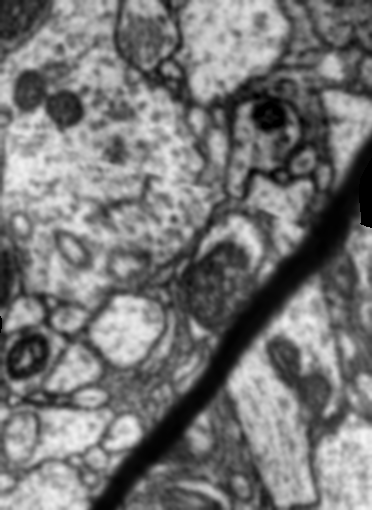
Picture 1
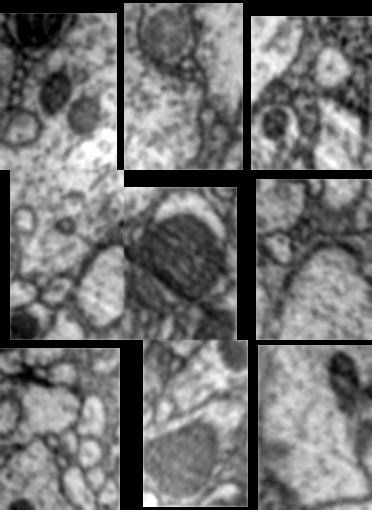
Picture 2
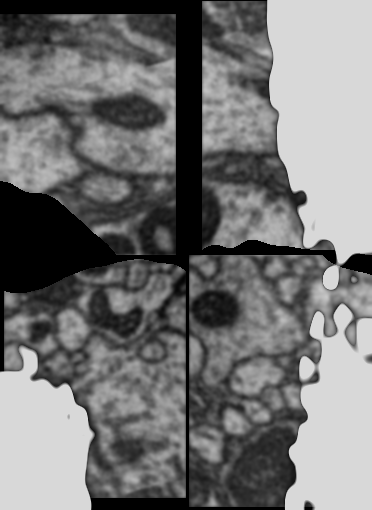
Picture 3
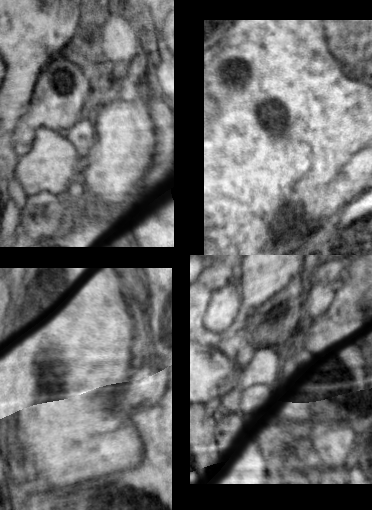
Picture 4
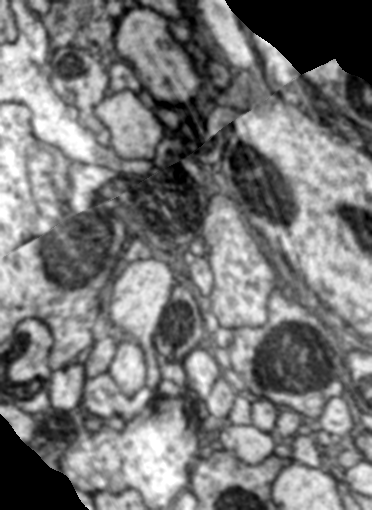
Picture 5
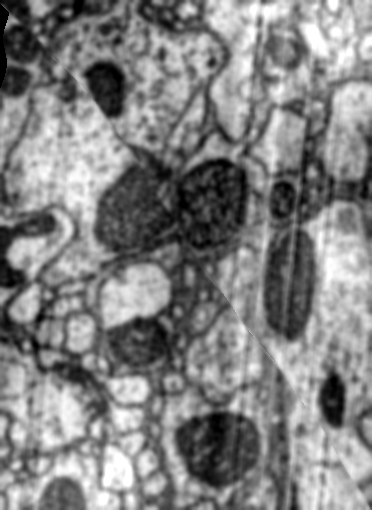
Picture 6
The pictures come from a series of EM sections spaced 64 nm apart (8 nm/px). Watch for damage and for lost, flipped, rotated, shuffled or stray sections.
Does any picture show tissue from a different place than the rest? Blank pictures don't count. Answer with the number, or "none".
none

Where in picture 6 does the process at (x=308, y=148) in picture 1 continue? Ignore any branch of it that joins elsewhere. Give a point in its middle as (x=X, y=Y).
(x=317, y=111)

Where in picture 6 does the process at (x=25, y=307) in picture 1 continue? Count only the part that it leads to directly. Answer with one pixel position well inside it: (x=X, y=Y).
(x=25, y=309)

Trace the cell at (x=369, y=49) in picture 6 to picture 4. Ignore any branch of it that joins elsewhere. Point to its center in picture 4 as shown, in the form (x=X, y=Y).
(x=138, y=68)

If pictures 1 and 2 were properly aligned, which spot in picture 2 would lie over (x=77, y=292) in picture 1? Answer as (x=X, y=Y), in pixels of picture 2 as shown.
(x=67, y=261)

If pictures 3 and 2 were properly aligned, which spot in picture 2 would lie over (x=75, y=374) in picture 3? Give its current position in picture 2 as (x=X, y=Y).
(x=60, y=278)

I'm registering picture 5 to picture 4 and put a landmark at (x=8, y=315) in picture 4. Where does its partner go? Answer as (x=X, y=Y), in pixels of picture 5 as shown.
(x=241, y=210)

